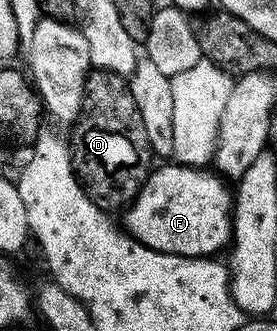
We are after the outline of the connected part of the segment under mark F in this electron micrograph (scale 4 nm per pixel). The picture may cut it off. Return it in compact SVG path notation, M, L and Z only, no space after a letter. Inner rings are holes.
M175 161L169 164L169 167L157 166L149 174L147 181L144 182L144 188L136 194L135 201L128 204L123 212L123 215L125 214L123 226L132 238L142 245L167 255L181 255L191 259L219 256L221 254L219 251L223 247L225 250L232 242L234 195L229 184L215 170L186 167Z

